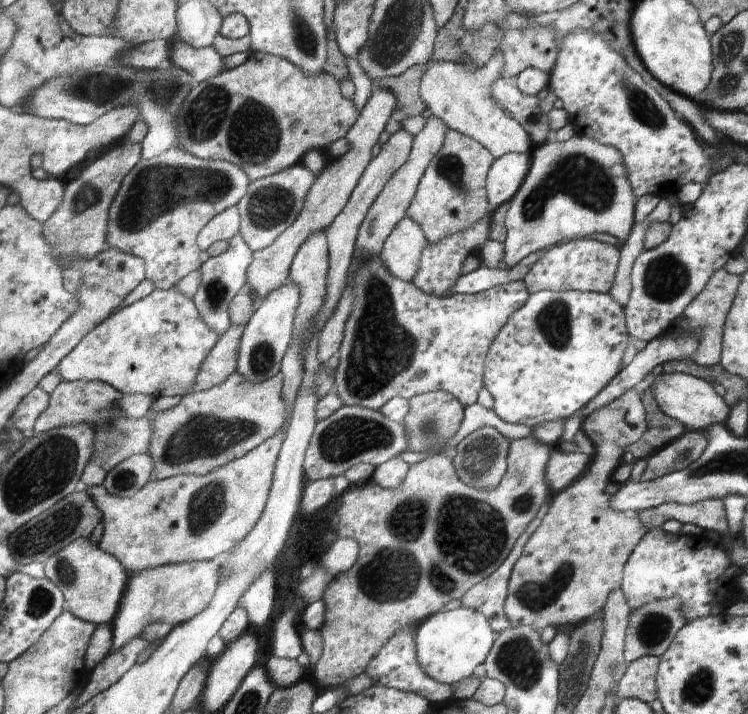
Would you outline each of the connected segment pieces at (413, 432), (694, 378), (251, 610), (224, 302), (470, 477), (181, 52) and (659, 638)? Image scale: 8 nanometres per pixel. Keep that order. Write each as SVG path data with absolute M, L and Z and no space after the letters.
M442 390L429 391L413 397L409 402L409 414L403 421L409 436L409 451L432 450L441 447L456 435L462 423L465 408L454 395Z
M668 373L656 377L655 400L663 412L683 424L686 431L707 432L713 425L726 425L731 408L716 394L713 385L695 374Z
M267 569L245 592L239 606L246 610L250 627L252 624L260 630L268 626L276 592L272 592L272 570Z
M238 234L229 241L229 248L223 254L210 257L200 268L201 282L195 297L196 305L200 308L200 315L218 335L232 325L230 320L230 310L232 300L240 290L247 285L247 271L251 267L254 252L247 246L243 236Z
M490 426L468 434L458 446L452 458L458 476L469 486L480 489L494 489L507 473L507 455L510 453L510 440Z
M180 36L172 42L175 53L171 63L188 70L194 84L200 85L203 81L218 77L225 70L225 59L213 47L198 49Z
M672 596L671 598L653 601L632 613L625 631L624 661L630 664L644 656L662 657L672 640L678 635L678 632L687 624L682 617L680 608L681 601L679 597Z

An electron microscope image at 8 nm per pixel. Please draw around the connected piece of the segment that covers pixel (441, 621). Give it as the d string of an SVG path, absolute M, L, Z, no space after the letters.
M462 606L458 610L441 611L418 624L415 639L417 658L422 669L433 680L452 686L480 672L495 638L496 631L490 620L479 611Z

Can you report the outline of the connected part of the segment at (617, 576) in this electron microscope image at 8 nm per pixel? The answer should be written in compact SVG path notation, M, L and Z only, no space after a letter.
M629 389L618 399L611 401L596 412L590 413L582 422L581 430L588 436L595 449L591 468L567 489L562 490L553 499L543 524L526 542L523 554L512 570L507 587L505 614L512 625L527 625L542 630L550 625L582 624L607 605L610 595L621 590L623 574L636 546L643 541L649 530L642 524L638 514L633 511L616 511L614 499L605 493L612 482L612 474L618 470L624 448L639 441L645 434L648 420L644 420L643 402L634 389Z

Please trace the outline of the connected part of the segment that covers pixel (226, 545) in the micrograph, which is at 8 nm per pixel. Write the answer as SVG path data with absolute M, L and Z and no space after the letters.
M285 425L278 435L272 436L272 439L264 442L263 445L256 446L256 449L245 456L228 462L223 468L212 470L206 475L179 475L170 479L154 478L143 492L134 497L111 494L105 486L89 489L105 515L105 533L100 546L104 551L116 556L130 575L172 563L223 558L255 529L260 518L263 517L274 481L275 466L278 464L286 434Z

